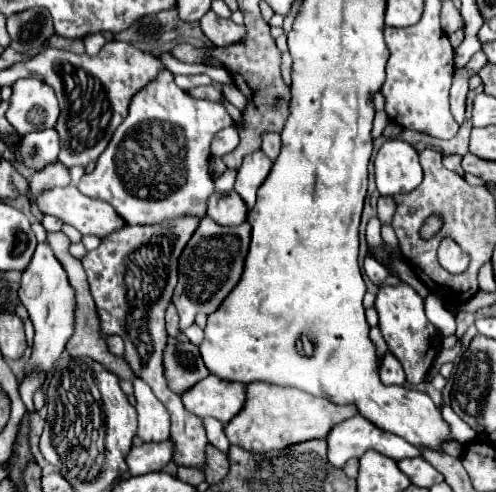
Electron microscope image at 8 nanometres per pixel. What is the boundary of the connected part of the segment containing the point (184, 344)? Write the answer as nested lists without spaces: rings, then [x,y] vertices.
[[[188,340],[170,342],[164,348],[164,376],[168,380],[168,388],[176,394],[186,392],[198,380],[206,378],[210,372],[202,362],[198,346]]]

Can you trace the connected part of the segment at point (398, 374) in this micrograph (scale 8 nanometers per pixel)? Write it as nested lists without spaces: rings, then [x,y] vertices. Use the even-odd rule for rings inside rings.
[[[386,352],[384,360],[382,360],[380,378],[384,380],[384,384],[406,384],[404,368],[402,368],[400,360],[396,360],[396,356],[392,352]]]

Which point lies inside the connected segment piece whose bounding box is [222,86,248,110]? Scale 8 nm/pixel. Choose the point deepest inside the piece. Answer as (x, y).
(236, 97)

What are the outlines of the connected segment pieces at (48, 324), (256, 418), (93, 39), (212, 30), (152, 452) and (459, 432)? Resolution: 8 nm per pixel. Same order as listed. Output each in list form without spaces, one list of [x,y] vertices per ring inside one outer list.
[[[42,242],[38,244],[34,258],[30,266],[22,272],[22,286],[20,286],[20,302],[26,306],[32,326],[34,326],[34,348],[32,348],[32,358],[26,366],[26,372],[30,368],[42,368],[50,370],[52,364],[60,358],[60,354],[66,348],[66,342],[74,334],[74,312],[76,312],[76,298],[74,298],[74,288],[68,282],[68,274],[60,260],[56,260],[50,244]]]
[[[252,382],[246,386],[246,402],[242,410],[224,426],[224,432],[230,444],[236,444],[248,452],[270,452],[292,446],[296,442],[326,438],[334,424],[340,424],[354,414],[356,408],[352,408],[352,404],[338,406],[298,388]]]
[[[92,34],[92,36],[84,38],[84,44],[86,44],[86,52],[88,54],[98,54],[100,48],[106,44],[106,40],[104,40],[102,34]]]
[[[212,10],[200,20],[200,26],[202,26],[202,32],[218,48],[244,42],[244,38],[246,38],[246,28],[244,26],[238,26],[232,20],[224,20],[224,18],[216,16]]]
[[[172,440],[158,442],[158,444],[156,442],[142,444],[138,448],[134,446],[126,456],[128,472],[132,476],[162,470],[164,464],[168,464],[170,460],[172,460]]]
[[[445,404],[441,413],[448,423],[453,437],[458,441],[471,441],[477,437],[476,432],[452,410],[450,405]]]

